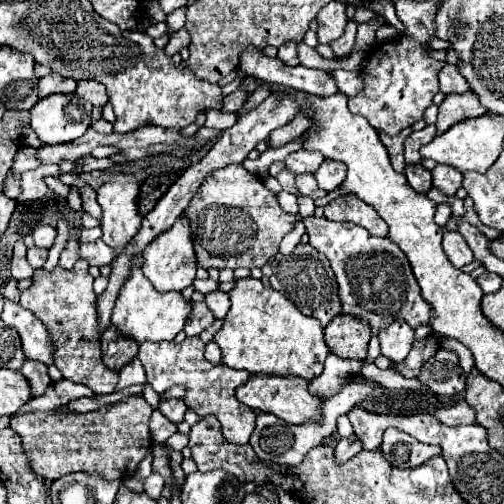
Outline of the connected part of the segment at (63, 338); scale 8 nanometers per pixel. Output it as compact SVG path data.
M78 260L72 270L62 270L58 266L54 272L46 272L40 268L34 272L34 284L22 292L20 306L30 310L50 330L56 346L54 366L66 380L84 384L96 394L110 394L116 390L120 376L116 370L106 368L102 362L100 326L92 282L94 278L88 272L86 260Z

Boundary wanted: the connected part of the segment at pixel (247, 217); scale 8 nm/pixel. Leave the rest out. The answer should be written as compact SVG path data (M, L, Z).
M228 164L224 168L218 168L210 172L202 186L198 188L196 196L192 198L190 206L184 210L186 216L190 216L190 226L194 228L194 250L196 260L200 268L262 268L266 262L270 262L278 254L278 246L282 238L296 226L298 216L286 214L274 192L270 192L262 178L250 174L242 164Z

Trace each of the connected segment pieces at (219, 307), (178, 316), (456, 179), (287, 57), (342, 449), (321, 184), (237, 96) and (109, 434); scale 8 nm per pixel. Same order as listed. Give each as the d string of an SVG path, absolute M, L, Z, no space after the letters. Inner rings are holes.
M218 290L218 292L212 292L206 296L206 304L210 306L210 310L214 312L216 318L224 318L230 310L230 298L226 292Z
M138 254L132 262L130 276L122 284L116 306L112 310L112 324L124 332L126 336L134 338L136 342L164 342L164 340L174 340L178 332L182 332L190 312L192 312L192 302L182 296L182 292L156 292L156 288L150 284L150 280L142 274L142 264L144 258Z
M438 164L432 170L432 178L434 178L434 186L438 186L442 192L446 192L448 196L456 194L456 190L462 186L462 172L458 172L452 166L442 166Z
M282 44L278 48L278 56L284 64L290 64L290 66L298 66L300 60L298 60L298 54L296 54L296 44Z
M352 436L352 438L340 438L336 448L334 448L334 460L336 464L344 464L348 462L352 456L356 456L362 450L362 442Z
M324 158L322 166L314 172L316 176L316 182L318 182L318 188L326 190L326 192L332 192L334 188L338 188L342 184L342 180L346 178L346 164L338 162L338 160L330 160L330 158Z
M240 86L236 92L232 92L232 94L228 94L224 98L224 108L222 110L226 110L226 112L238 112L238 110L242 110L244 104L246 104L246 100L248 100L248 96L250 96L250 92L246 90L246 86Z
M130 396L86 414L70 408L18 414L10 418L10 428L22 438L30 468L46 480L58 480L72 472L98 472L106 480L126 480L136 474L140 460L150 450L150 414L152 408L142 396Z

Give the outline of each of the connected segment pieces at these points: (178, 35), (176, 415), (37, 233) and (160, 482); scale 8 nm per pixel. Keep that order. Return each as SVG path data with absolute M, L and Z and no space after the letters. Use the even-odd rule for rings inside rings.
M180 28L178 32L172 34L172 38L170 38L170 42L168 42L168 46L166 46L164 50L166 50L168 56L174 56L174 54L180 52L182 48L186 48L188 42L190 42L190 34L188 34L188 30L186 30L186 28Z
M166 398L166 400L160 402L158 410L160 410L160 412L162 412L170 422L178 424L178 422L184 420L186 404L184 404L184 400L178 400L178 398Z
M38 222L32 230L32 238L34 238L34 244L36 246L42 246L42 248L50 248L54 244L54 238L56 238L56 230L44 222Z
M153 471L151 475L144 481L144 492L152 499L157 500L157 497L161 496L164 486L165 482L163 477Z

